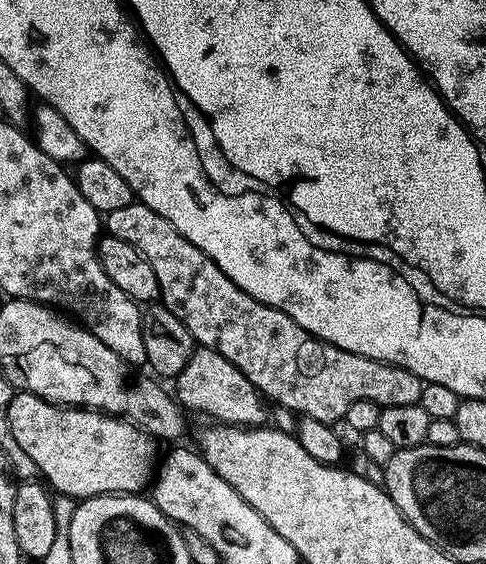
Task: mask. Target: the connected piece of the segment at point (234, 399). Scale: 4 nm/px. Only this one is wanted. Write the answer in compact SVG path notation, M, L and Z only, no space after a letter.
M193 347L190 362L182 366L182 374L174 378L174 384L177 404L189 413L205 412L212 416L208 418L213 421L234 424L238 428L258 428L269 423L269 405L262 399L259 390L252 385L250 378L246 378L246 374L242 374L242 370L238 370L238 366L234 366L234 362L226 362L226 358L218 354L218 350Z

